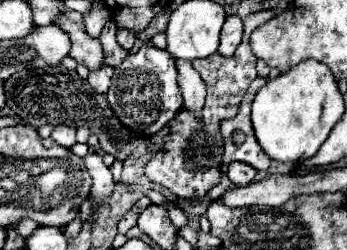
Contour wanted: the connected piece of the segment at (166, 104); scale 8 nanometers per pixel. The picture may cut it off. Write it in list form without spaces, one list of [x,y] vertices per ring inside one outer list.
[[[150,41],[144,43],[138,53],[130,53],[114,71],[108,89],[108,103],[112,103],[116,117],[132,131],[156,135],[183,106],[174,57],[166,49],[154,47]]]

